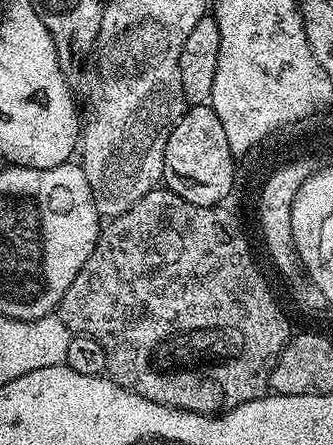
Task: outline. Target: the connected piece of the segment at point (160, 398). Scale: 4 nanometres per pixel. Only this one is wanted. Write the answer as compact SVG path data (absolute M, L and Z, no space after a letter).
M156 186L152 192L145 194L125 214L114 217L111 224L102 229L93 246L93 254L85 258L85 266L77 270L77 278L69 285L69 290L61 298L57 315L61 322L73 334L97 338L101 350L105 350L107 372L110 379L130 392L141 394L158 404L170 408L180 408L190 412L218 414L230 412L245 402L253 402L268 391L267 379L275 360L293 335L293 330L283 324L283 316L279 316L279 308L271 304L271 296L267 296L267 288L259 284L259 276L255 276L255 268L251 268L251 260L247 260L247 248L243 248L243 240L239 240L239 232L235 232L235 224L231 224L231 216L223 216L223 212L209 212L209 206L197 206L193 202L185 202L176 192L166 186Z

